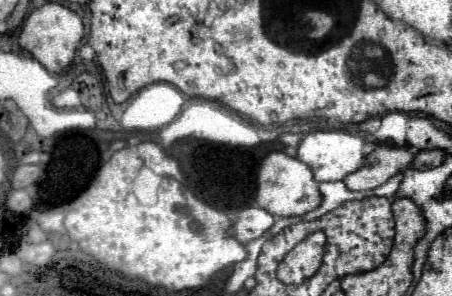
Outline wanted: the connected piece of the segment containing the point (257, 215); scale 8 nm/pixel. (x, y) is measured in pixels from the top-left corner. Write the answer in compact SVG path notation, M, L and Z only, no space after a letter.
M246 207L246 209L240 209L236 215L238 219L232 221L230 233L242 243L258 239L274 223L274 217L268 211L264 211L262 207Z

